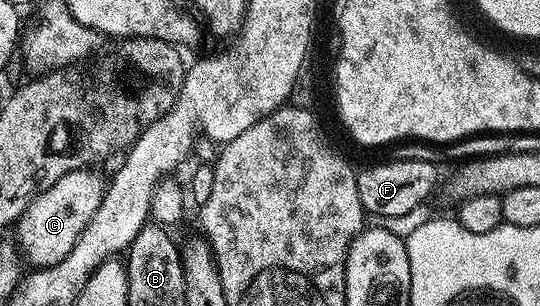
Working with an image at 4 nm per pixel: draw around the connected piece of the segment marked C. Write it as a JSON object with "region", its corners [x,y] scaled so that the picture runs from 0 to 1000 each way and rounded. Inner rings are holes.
{"region":[[[144,549],[120,582],[106,582],[91,621],[70,627],[57,650],[57,670],[43,690],[43,703],[31,722],[41,827],[48,853],[67,879],[98,873],[102,859],[113,856],[135,817],[150,752],[165,735],[165,719],[187,673],[194,588],[181,575],[181,559],[169,549]]]}

